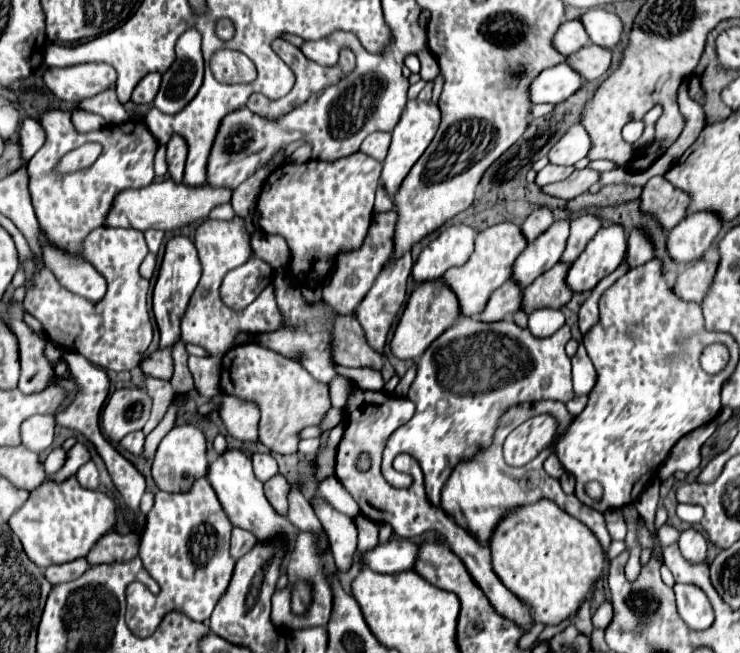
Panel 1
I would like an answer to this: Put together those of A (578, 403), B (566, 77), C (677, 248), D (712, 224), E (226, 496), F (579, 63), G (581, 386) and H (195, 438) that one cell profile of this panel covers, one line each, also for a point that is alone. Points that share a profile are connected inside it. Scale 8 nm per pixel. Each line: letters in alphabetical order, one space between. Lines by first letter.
A
B
C D
E
F
G
H

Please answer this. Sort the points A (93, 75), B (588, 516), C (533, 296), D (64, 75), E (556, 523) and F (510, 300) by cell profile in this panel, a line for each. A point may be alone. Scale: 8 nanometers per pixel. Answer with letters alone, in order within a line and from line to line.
A D
B
C
E
F

